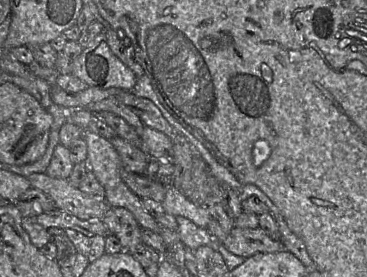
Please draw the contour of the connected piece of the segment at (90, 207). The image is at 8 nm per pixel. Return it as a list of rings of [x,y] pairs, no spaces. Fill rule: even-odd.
[[[33,173],[27,177],[33,188],[50,196],[56,210],[70,213],[81,220],[102,219],[110,206],[105,198],[95,198],[74,187],[67,179],[52,178],[47,173]]]

